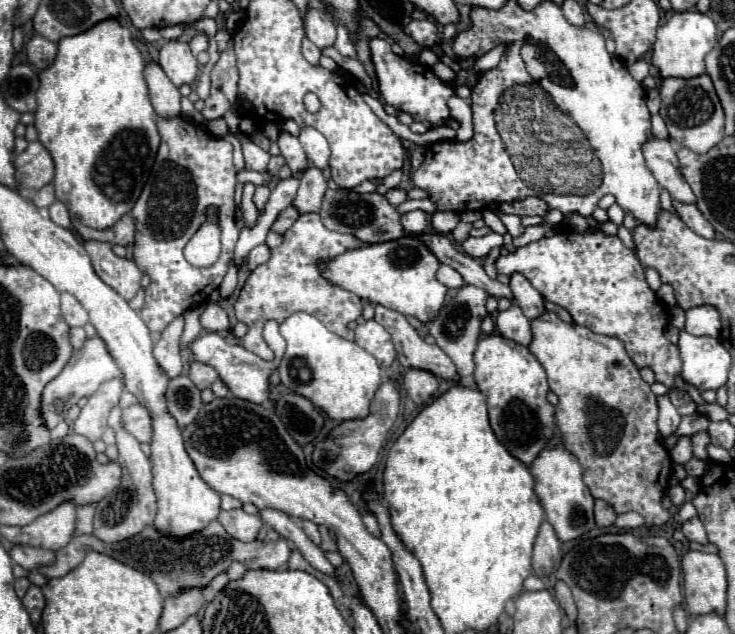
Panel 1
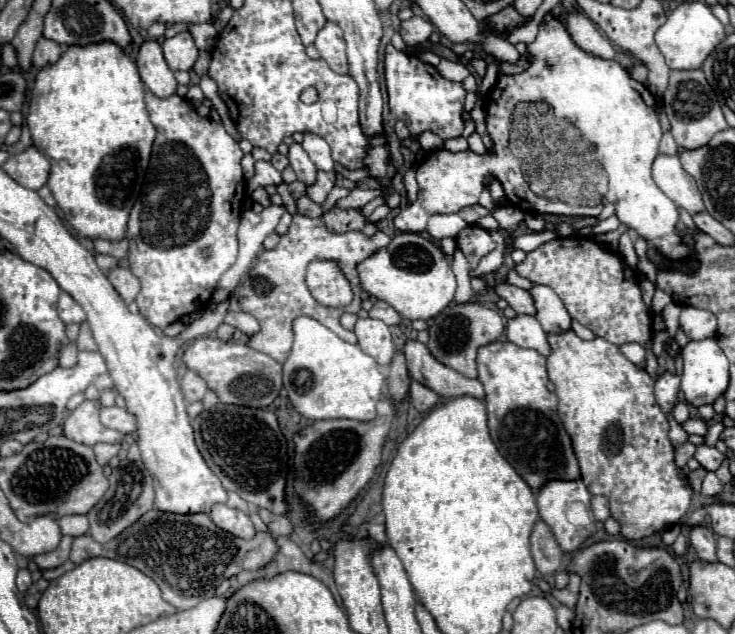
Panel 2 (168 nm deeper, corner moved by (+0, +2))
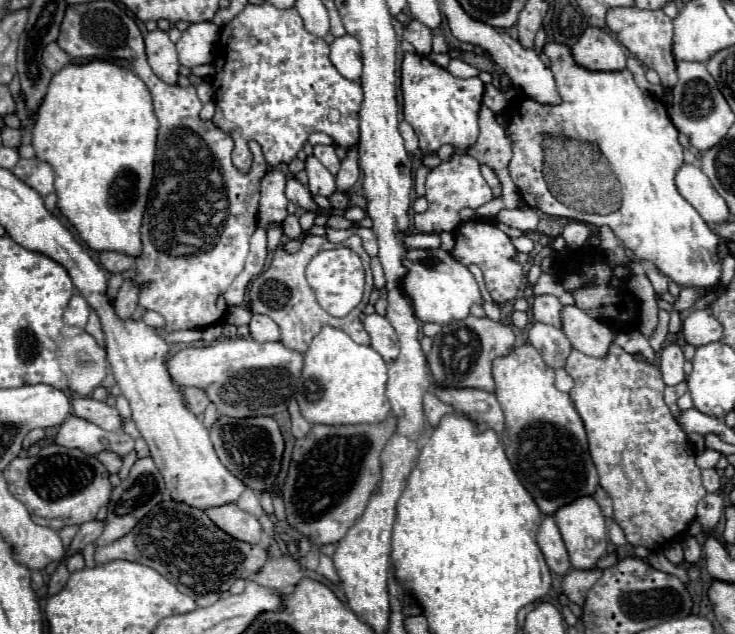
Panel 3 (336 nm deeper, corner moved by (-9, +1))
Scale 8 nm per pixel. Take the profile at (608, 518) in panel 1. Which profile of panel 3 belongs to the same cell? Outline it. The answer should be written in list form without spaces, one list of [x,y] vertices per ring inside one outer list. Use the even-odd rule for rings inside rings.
[[[597,488],[597,492],[593,494],[593,498],[595,498],[595,502],[599,504],[601,512],[603,512],[607,518],[611,518],[611,516],[613,516],[613,506],[611,506],[611,498],[607,496],[607,492],[605,492],[603,488]]]

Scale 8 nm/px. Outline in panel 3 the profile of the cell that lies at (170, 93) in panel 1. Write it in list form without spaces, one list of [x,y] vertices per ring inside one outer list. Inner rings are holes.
[[[153,30],[145,36],[147,60],[153,72],[167,84],[177,84],[179,76],[179,60],[175,44],[169,40],[169,34],[163,30]]]

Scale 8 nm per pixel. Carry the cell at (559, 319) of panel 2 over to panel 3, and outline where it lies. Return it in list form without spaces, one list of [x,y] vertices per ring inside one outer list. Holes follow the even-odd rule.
[[[577,306],[563,308],[563,332],[571,340],[573,348],[595,358],[607,356],[607,348],[617,336],[609,324],[587,316]]]

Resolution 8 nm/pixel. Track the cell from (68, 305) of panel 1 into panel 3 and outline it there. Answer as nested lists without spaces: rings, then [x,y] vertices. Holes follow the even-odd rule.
[[[75,294],[75,296],[69,300],[69,304],[67,304],[65,312],[63,312],[63,322],[65,322],[67,326],[85,328],[87,318],[89,318],[89,312],[91,312],[91,308],[89,308],[87,300],[85,300],[81,294]]]

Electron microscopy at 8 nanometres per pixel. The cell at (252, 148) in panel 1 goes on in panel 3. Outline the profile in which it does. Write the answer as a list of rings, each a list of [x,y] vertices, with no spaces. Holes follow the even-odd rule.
[[[293,178],[293,180],[287,180],[287,190],[285,190],[285,194],[287,194],[287,198],[289,198],[293,204],[301,206],[301,208],[307,210],[307,212],[317,212],[317,210],[319,210],[319,206],[317,206],[317,202],[313,200],[313,194],[309,192],[309,188],[303,186],[301,182],[297,182],[295,178]]]

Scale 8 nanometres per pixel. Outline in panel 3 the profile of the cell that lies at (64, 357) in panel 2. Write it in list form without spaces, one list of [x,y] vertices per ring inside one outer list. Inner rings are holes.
[[[87,332],[65,338],[57,348],[57,360],[69,380],[69,390],[79,396],[97,388],[109,370],[105,348]]]

